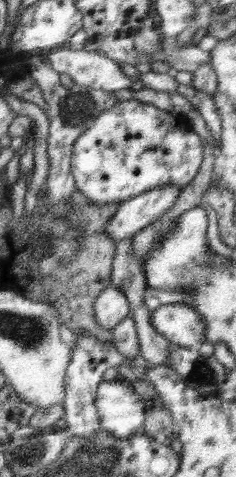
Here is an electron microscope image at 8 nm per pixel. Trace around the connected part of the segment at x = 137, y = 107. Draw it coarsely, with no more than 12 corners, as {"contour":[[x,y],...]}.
{"contour":[[120,101],[72,145],[77,190],[121,203],[185,187],[203,140]]}

